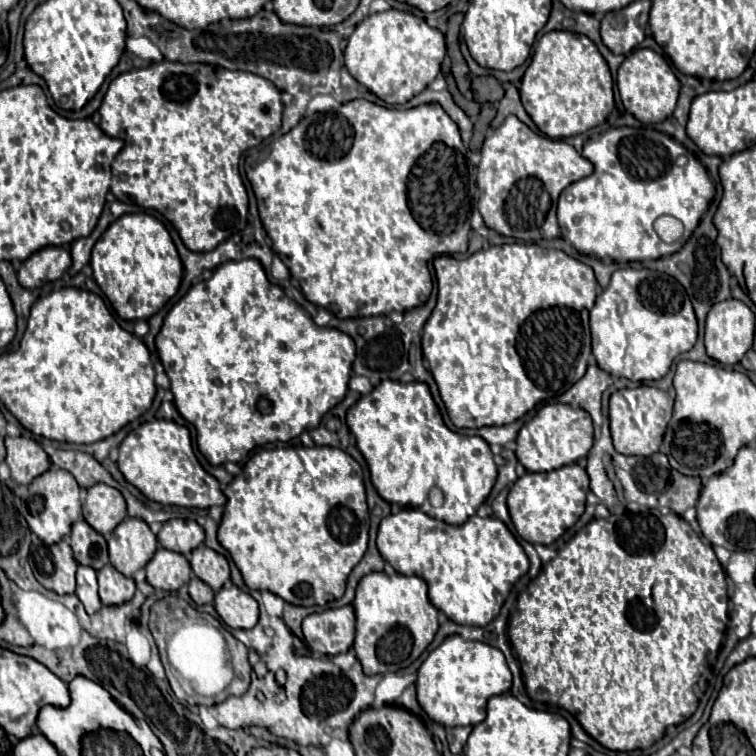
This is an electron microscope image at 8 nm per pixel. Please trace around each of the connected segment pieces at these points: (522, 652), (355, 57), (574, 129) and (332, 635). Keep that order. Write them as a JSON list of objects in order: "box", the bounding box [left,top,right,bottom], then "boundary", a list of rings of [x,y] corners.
[{"box":[508,508,728,750],"boundary":[[[644,508],[640,512],[624,512],[622,516],[612,516],[612,520],[594,518],[588,522],[576,536],[556,554],[554,560],[542,566],[540,574],[528,584],[526,598],[518,598],[516,604],[516,624],[508,624],[508,638],[512,650],[520,662],[526,694],[538,702],[552,702],[564,710],[568,710],[580,726],[590,734],[596,742],[600,742],[608,750],[646,750],[654,742],[658,742],[668,726],[678,726],[686,722],[698,706],[700,696],[706,690],[706,678],[710,668],[718,656],[726,624],[728,624],[728,592],[726,592],[726,574],[722,564],[718,562],[714,550],[706,546],[700,536],[692,530],[692,526],[674,512]]]},{"box":[344,10,446,104],"boundary":[[[388,10],[388,12],[370,14],[356,26],[344,50],[344,64],[348,72],[380,100],[388,104],[406,104],[440,74],[440,62],[444,60],[444,56],[446,56],[446,44],[444,44],[444,34],[440,30],[430,28],[422,18],[416,18],[410,12]]]},{"box":[520,32,614,138],"boundary":[[[546,32],[524,72],[520,98],[534,124],[550,138],[568,138],[602,124],[614,108],[614,84],[610,68],[592,40],[582,34]]]},{"box":[302,608,354,654],"boundary":[[[327,608],[310,614],[302,622],[304,640],[318,654],[348,652],[354,642],[354,608]]]}]

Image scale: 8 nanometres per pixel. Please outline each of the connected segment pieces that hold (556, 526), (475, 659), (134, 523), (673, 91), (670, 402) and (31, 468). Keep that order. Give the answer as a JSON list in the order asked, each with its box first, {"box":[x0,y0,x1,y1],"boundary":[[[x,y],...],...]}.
[{"box":[508,464,588,544],"boundary":[[[568,464],[550,472],[526,472],[508,492],[508,512],[516,532],[530,544],[552,544],[582,516],[588,494],[588,474],[578,464]]]},{"box":[416,636,512,726],"boundary":[[[448,636],[436,650],[428,654],[428,658],[418,668],[418,680],[416,680],[416,692],[418,702],[424,708],[424,712],[442,726],[476,726],[486,718],[486,702],[496,696],[508,692],[512,686],[512,674],[508,670],[508,664],[504,660],[504,654],[484,642],[470,642],[462,636]]]},{"box":[108,518,156,578],"boundary":[[[126,518],[124,522],[120,522],[108,538],[110,562],[120,574],[128,578],[132,578],[134,572],[138,572],[150,562],[156,548],[156,536],[146,522],[136,518]]]},{"box":[616,48,680,124],"boundary":[[[636,48],[626,56],[626,60],[618,68],[616,86],[624,108],[644,124],[664,122],[666,118],[670,118],[676,108],[678,90],[680,90],[680,82],[674,76],[670,64],[664,60],[664,56],[660,56],[650,48]]]},{"box":[609,384,675,456],"boundary":[[[641,384],[636,388],[616,391],[609,399],[609,427],[616,452],[626,456],[650,456],[658,452],[660,444],[672,418],[675,392],[658,390],[654,386]]]},{"box":[6,438,48,484],"boundary":[[[6,438],[6,464],[12,472],[12,478],[18,484],[30,484],[36,476],[46,472],[46,460],[48,454],[42,450],[42,446],[32,438]]]}]

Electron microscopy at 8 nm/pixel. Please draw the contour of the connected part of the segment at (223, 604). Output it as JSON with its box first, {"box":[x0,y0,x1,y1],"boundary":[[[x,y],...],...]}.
{"box":[216,584,258,630],"boundary":[[[234,584],[224,586],[216,594],[216,612],[230,628],[248,630],[258,622],[258,602]]]}

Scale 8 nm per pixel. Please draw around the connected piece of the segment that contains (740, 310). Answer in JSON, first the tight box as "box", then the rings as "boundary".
{"box":[704,298,754,364],"boundary":[[[728,298],[724,302],[718,302],[708,312],[704,336],[706,336],[704,338],[704,342],[706,342],[706,354],[710,358],[714,358],[720,364],[736,364],[752,348],[754,314],[752,314],[752,310],[744,302],[740,302],[736,298]]]}

